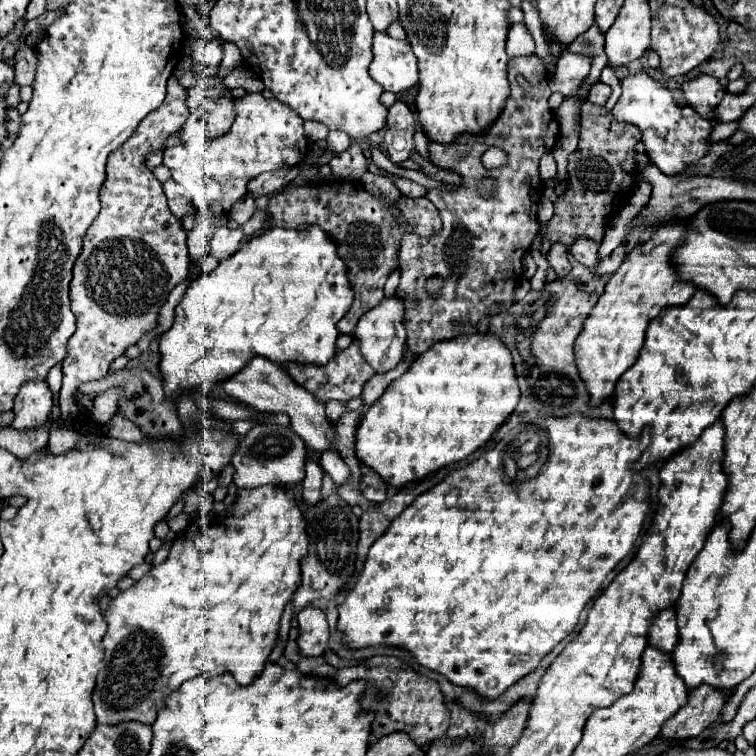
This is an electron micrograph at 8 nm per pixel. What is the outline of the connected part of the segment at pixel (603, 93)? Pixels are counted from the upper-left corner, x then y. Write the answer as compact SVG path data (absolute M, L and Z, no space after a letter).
M597 82L597 84L589 90L589 102L597 104L597 106L603 106L603 104L607 102L609 94L611 94L611 88L609 88L607 84L603 84L603 82Z

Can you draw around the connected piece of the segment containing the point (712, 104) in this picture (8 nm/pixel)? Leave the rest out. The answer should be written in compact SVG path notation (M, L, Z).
M697 76L689 82L683 84L683 92L685 92L685 100L687 104L705 120L709 120L713 126L719 124L715 110L721 104L723 96L725 96L725 88L719 84L717 78L713 76Z

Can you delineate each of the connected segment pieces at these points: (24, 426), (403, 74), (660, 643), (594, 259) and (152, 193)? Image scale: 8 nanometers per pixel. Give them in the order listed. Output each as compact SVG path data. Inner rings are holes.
M35 380L33 384L25 384L25 388L21 388L21 392L17 394L13 406L15 420L10 426L17 432L45 426L49 422L51 410L53 410L53 394L47 382L41 384L39 380Z
M375 32L373 36L373 62L369 74L389 92L403 92L419 82L417 58L407 42L395 40L389 34Z
M665 608L651 622L649 632L647 632L647 644L663 652L671 652L677 646L677 640L679 640L677 634L679 632L677 632L677 622L675 622L675 610Z
M577 240L577 244L573 244L571 248L571 254L575 256L577 262L581 262L583 266L587 268L595 268L599 264L599 246L593 242L593 240Z
M183 56L179 60L175 74L169 78L167 96L161 108L145 116L145 120L141 120L141 124L137 126L135 134L121 148L111 152L107 158L107 178L101 186L101 212L85 236L85 244L73 268L73 280L71 280L71 310L77 316L77 330L69 338L69 356L61 364L63 388L59 392L59 410L65 422L71 422L73 418L79 416L79 408L73 402L75 388L83 382L103 378L115 358L125 354L129 346L137 344L143 334L153 330L157 322L157 314L161 306L167 302L169 292L189 276L189 254L185 246L185 230L181 222L171 214L161 182L143 164L145 156L151 150L161 150L169 134L177 134L181 128L181 122L185 122L189 116L189 110L185 104L185 88L179 86L177 82L177 76L187 72L189 64L193 64L189 56Z

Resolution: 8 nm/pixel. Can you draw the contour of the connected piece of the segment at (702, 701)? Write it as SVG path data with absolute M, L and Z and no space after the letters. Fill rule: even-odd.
M703 684L689 692L689 700L673 720L667 720L661 728L661 738L665 740L687 740L699 736L707 726L715 722L721 708L727 702L727 694L717 692Z

